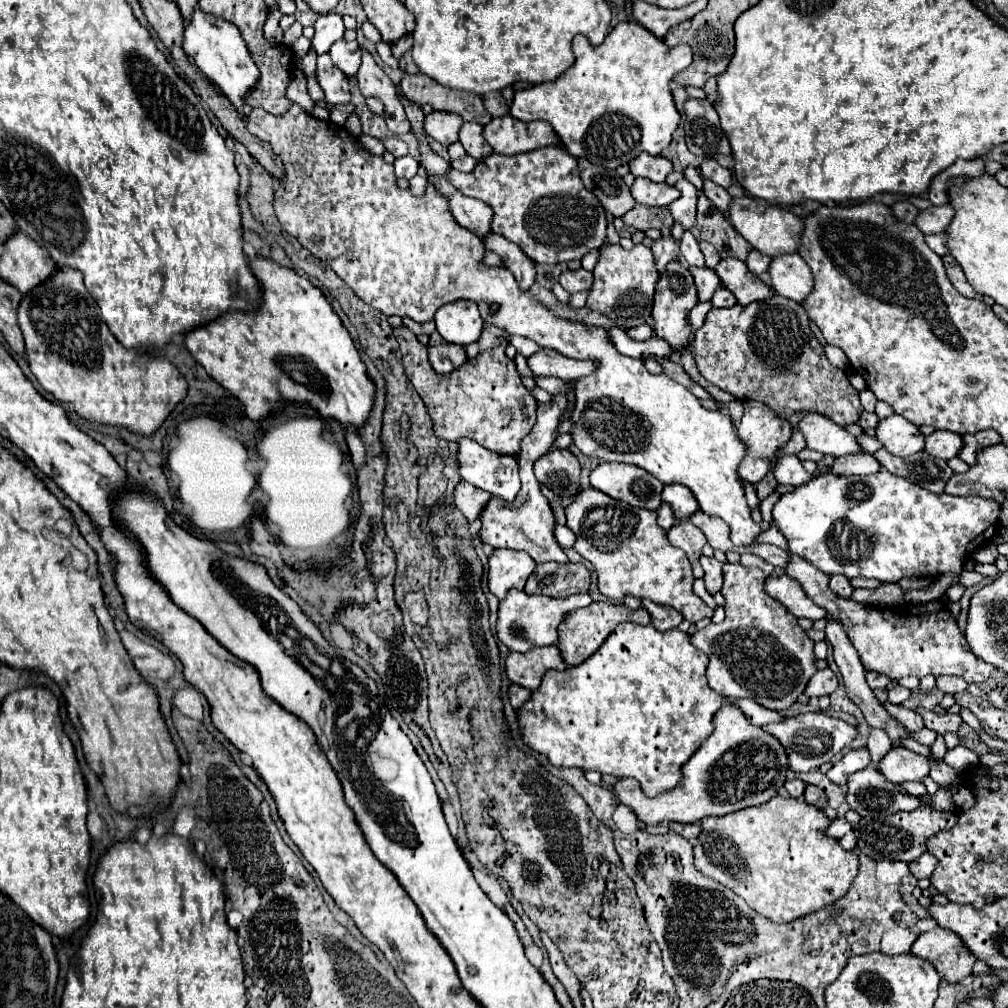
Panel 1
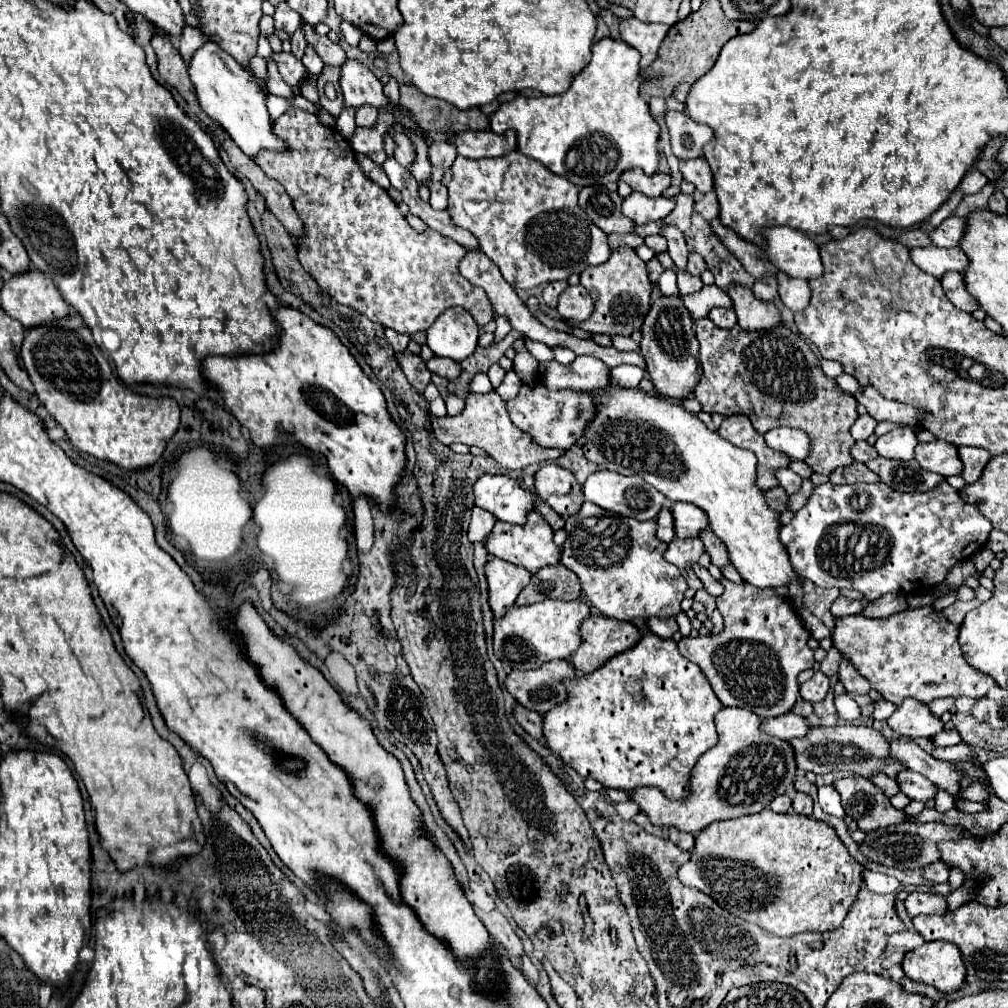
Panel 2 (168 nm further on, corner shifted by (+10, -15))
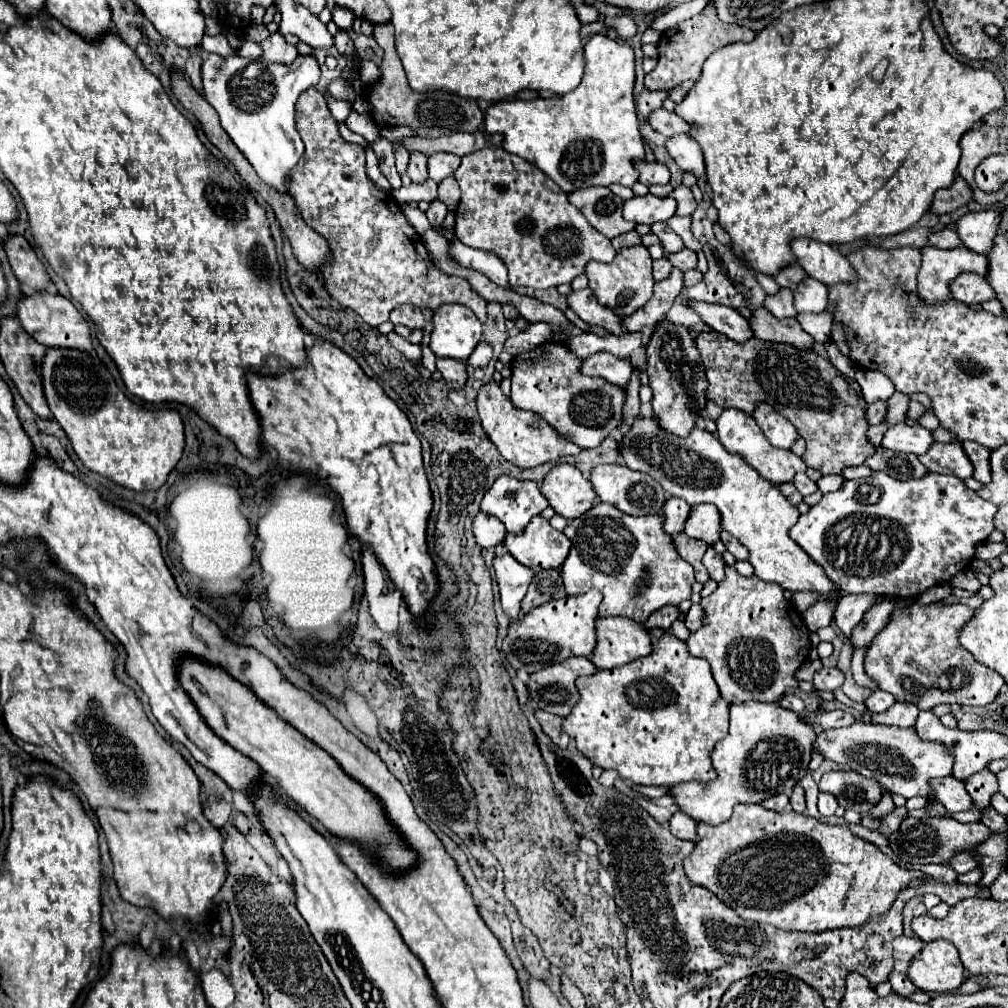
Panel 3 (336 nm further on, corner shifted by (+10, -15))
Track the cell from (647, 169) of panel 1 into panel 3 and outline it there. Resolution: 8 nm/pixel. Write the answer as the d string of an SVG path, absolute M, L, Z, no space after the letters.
M637 161L637 171L639 171L639 183L651 187L651 185L667 185L669 183L669 169L663 163L647 163L647 161Z

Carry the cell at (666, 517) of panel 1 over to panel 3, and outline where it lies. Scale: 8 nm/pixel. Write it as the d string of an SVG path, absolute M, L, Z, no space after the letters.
M669 497L665 501L665 505L663 505L663 513L665 513L663 529L665 529L665 533L669 533L669 535L681 533L683 531L683 523L689 517L689 511L691 511L691 505L687 505L683 499Z

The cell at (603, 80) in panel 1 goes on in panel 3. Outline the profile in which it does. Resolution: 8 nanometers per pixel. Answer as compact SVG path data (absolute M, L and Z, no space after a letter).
M597 33L585 45L585 75L575 91L563 97L549 97L549 99L537 97L533 101L513 99L493 103L485 111L485 129L487 133L503 133L505 151L519 155L531 165L539 167L567 193L593 185L611 185L611 183L631 187L637 181L635 161L645 161L645 141L639 133L633 87L635 87L635 55L631 45L617 39L609 39L603 33Z

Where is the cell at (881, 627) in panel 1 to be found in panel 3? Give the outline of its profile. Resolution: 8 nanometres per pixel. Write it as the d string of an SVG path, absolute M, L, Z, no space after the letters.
M915 603L897 609L867 649L863 663L865 673L877 681L879 689L891 693L895 701L915 703L921 711L931 711L939 703L989 705L1005 681L997 671L977 663L973 655L959 645L957 633L971 617L973 609L967 605Z

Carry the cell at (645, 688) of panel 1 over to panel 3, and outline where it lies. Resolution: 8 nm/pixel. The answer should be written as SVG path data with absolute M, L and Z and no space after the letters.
M665 631L663 637L653 643L647 657L577 679L577 691L581 699L565 717L563 731L571 737L577 751L595 767L601 767L603 771L615 769L619 777L623 781L631 781L631 785L673 787L685 781L709 783L715 779L709 753L715 743L727 735L729 703L721 699L709 663L689 655L685 641L679 641L673 633Z

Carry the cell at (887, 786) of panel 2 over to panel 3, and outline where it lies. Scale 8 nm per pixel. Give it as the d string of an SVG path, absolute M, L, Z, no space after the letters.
M883 791L883 799L879 801L879 805L873 809L873 811L869 811L873 817L881 817L881 815L885 815L885 813L891 813L893 811L893 799L891 799L891 791Z

